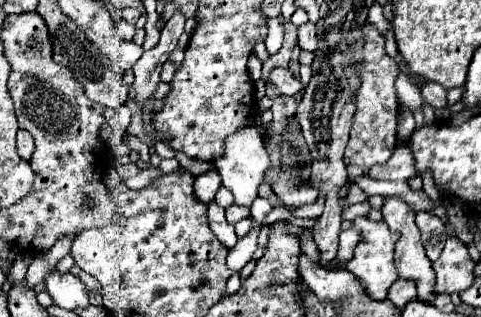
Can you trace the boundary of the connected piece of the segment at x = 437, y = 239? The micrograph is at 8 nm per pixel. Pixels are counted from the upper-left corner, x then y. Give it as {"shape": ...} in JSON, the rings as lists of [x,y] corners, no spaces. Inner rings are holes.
{"shape":[[[418,211],[416,225],[422,233],[422,243],[424,243],[424,249],[428,253],[428,259],[436,261],[438,255],[442,253],[444,243],[446,243],[446,229],[444,229],[442,219],[438,219],[426,211]]]}

